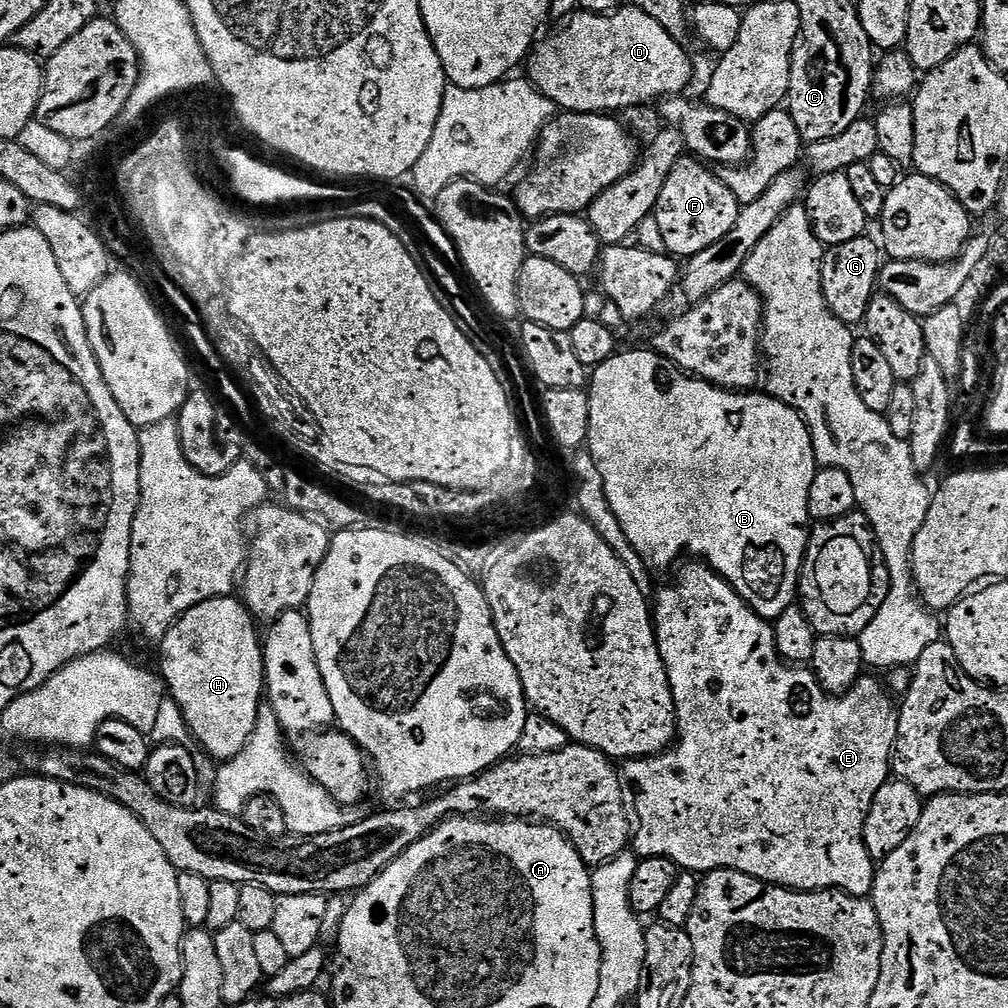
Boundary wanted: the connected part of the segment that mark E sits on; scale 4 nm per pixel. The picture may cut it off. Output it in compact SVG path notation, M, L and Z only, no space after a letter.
M703 562L688 563L692 564L686 565L677 574L673 584L666 585L657 594L656 600L654 596L656 641L662 654L662 662L666 666L666 674L670 678L678 739L674 746L661 752L659 756L632 758L622 768L623 779L636 787L634 851L637 857L657 856L673 860L677 869L693 874L707 874L720 868L729 868L765 880L768 884L777 884L779 888L790 888L798 892L835 890L848 896L871 897L877 865L866 850L864 827L868 811L874 802L874 794L878 794L878 790L890 778L892 749L896 747L900 721L897 701L881 681L880 685L874 677L868 676L872 674L861 675L849 692L825 692L812 671L804 666L793 666L778 654L775 627L761 618L713 568Z

